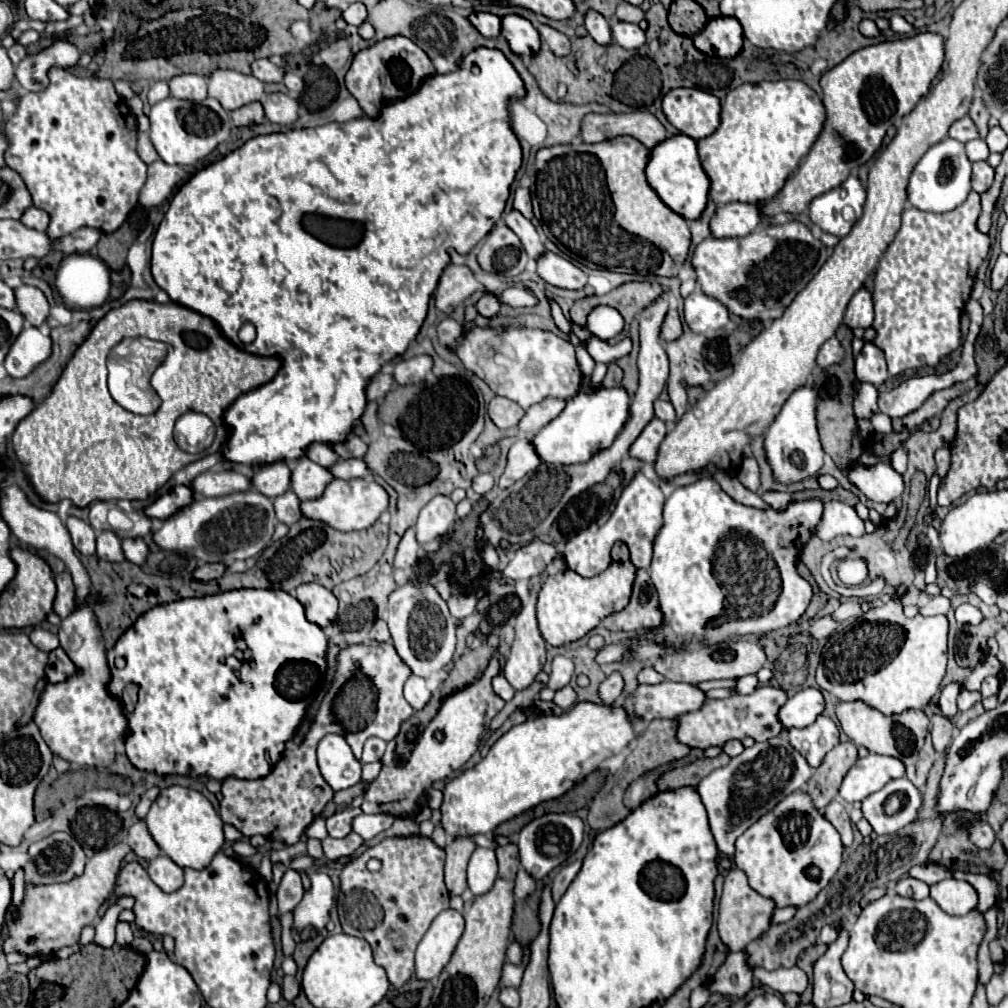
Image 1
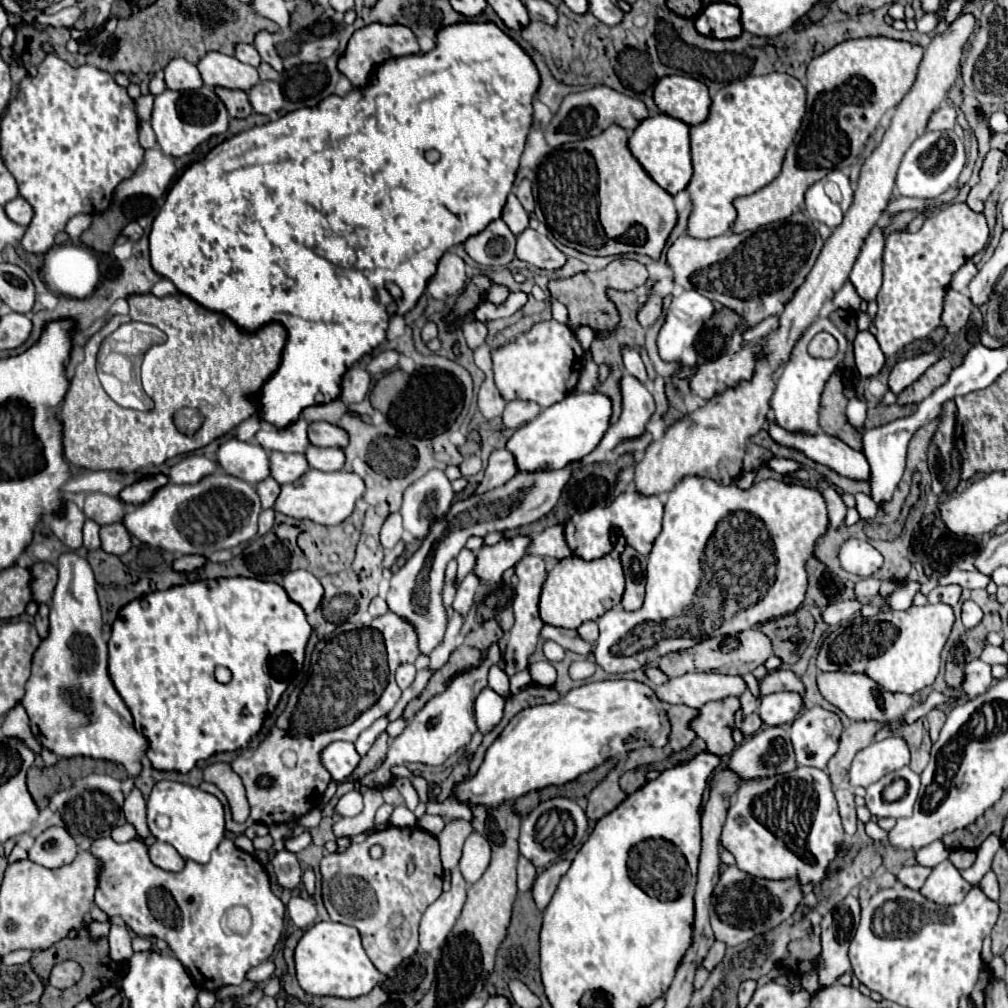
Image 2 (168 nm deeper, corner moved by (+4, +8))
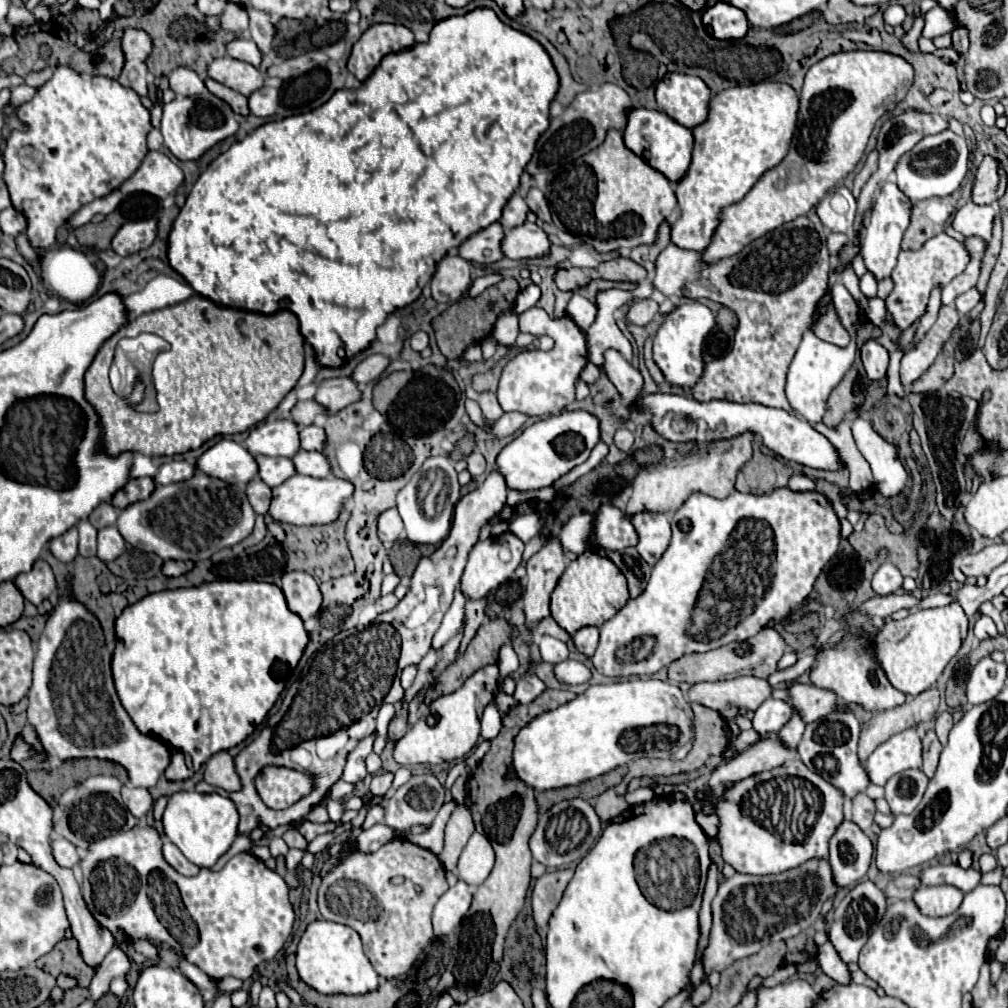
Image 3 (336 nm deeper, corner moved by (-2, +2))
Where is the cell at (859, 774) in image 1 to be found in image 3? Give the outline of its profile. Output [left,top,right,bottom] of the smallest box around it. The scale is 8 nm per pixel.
[867,728,923,786]

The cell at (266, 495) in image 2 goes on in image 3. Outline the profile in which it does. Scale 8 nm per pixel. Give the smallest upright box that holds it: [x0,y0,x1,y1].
[247,476,271,514]

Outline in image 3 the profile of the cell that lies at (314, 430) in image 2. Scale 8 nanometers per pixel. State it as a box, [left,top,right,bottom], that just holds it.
[299,426,325,452]

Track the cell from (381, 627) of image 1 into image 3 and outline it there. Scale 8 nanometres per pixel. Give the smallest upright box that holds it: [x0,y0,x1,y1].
[375,594,399,612]

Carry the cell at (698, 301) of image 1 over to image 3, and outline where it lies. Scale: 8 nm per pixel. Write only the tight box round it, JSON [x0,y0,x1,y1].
[653,302,715,388]

